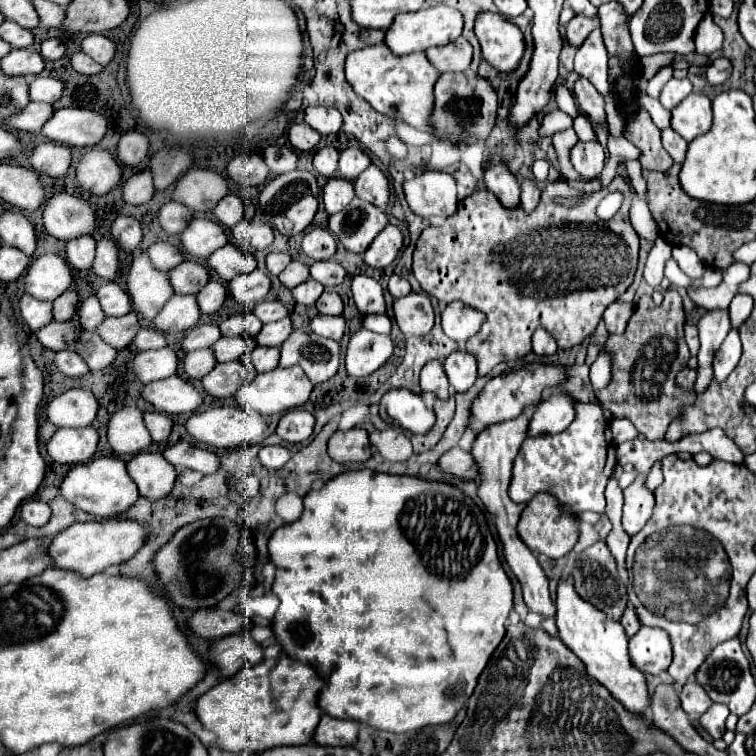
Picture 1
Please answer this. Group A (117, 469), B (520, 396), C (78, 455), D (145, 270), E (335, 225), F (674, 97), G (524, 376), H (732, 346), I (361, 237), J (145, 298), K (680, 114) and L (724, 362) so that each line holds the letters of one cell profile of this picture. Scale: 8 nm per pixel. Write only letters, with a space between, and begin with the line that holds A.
A
B G
C
D J
E I
F
H L
K

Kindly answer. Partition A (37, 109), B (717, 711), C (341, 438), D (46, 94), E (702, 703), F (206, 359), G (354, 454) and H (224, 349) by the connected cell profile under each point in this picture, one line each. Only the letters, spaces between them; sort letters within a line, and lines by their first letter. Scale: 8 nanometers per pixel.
A
B
C G
D
E
F
H

